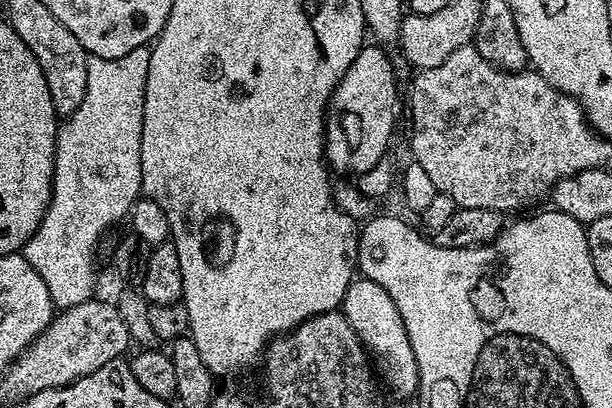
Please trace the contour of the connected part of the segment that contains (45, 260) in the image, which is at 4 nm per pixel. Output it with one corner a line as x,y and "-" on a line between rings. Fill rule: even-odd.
148,46
134,48
134,52
126,52
126,56
121,58
93,58
89,57
86,64
86,96
82,96
82,104
78,104
78,112
67,115
59,123
56,132
56,159
54,160
54,172
52,173
52,199
48,205
48,210
44,213
42,224
30,236
30,240
23,248
23,256
42,276
46,283
46,289
50,292
50,300
53,307
65,310
74,308
74,304
93,301
96,290
96,249
100,246
100,237
119,220
120,214
127,215
135,206
137,199
141,197
142,191
142,120
144,119
144,93
146,92
146,76
150,72
151,49

